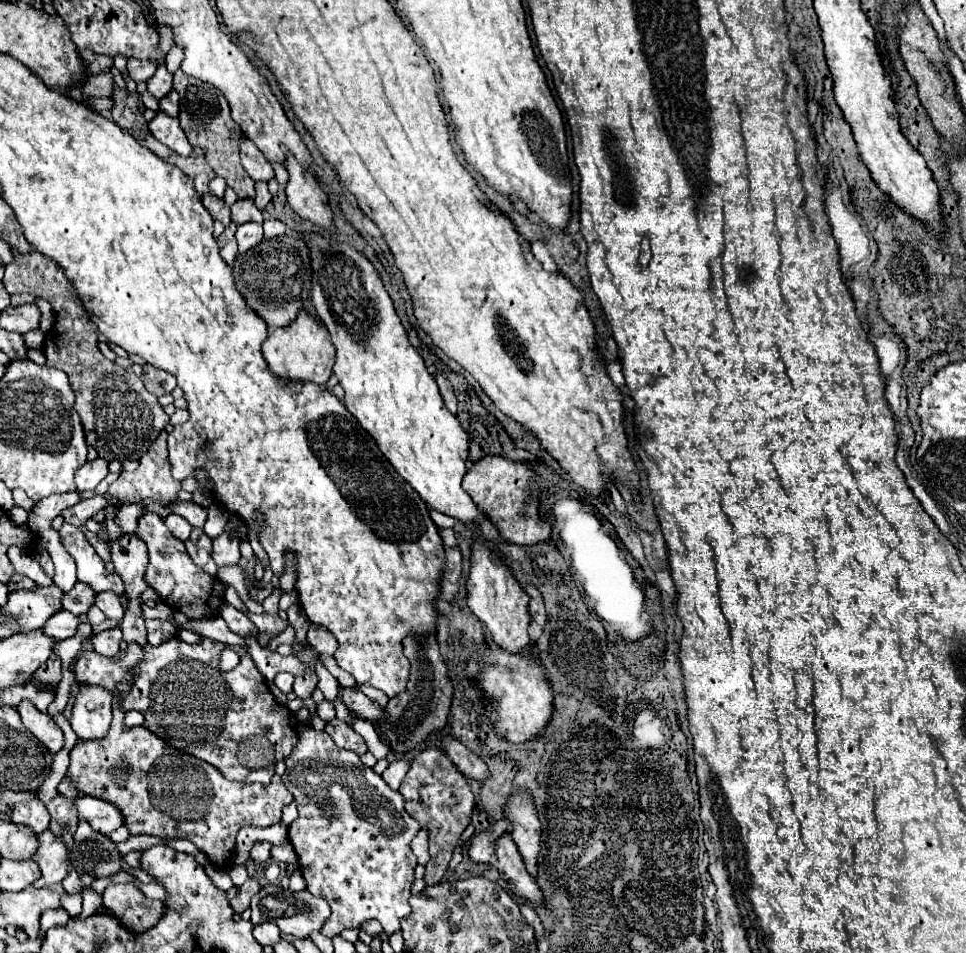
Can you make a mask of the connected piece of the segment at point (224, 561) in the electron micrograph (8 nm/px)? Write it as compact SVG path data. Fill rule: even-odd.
M221 533L215 541L213 541L213 561L217 567L227 567L227 565L235 565L241 559L239 553L239 539L235 533Z

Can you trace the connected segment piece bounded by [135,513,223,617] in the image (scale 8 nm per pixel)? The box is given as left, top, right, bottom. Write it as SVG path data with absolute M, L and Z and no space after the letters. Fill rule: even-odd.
M145 513L139 519L135 535L139 539L143 539L149 547L149 565L147 565L145 579L149 583L149 587L153 587L159 593L163 603L173 610L183 611L187 617L211 617L219 611L219 607L223 603L223 583L217 581L215 577L207 575L201 567L197 567L191 561L183 541L179 541L171 535L171 531L165 527L165 523L159 515Z

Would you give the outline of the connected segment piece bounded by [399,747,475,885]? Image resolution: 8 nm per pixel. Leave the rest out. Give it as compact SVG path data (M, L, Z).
M423 749L416 755L409 773L405 775L399 793L405 799L405 811L423 827L429 831L429 863L425 865L425 881L427 885L437 885L451 861L453 849L465 831L465 827L471 823L471 809L473 809L473 793L469 789L467 779L461 771L449 761L447 755L443 755L439 749Z

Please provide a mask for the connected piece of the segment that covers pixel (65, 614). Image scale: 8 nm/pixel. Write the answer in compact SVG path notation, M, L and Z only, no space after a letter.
M61 609L61 611L57 611L57 615L53 615L53 617L47 619L43 631L45 631L45 635L61 641L61 639L73 637L77 633L77 627L79 627L77 615Z

